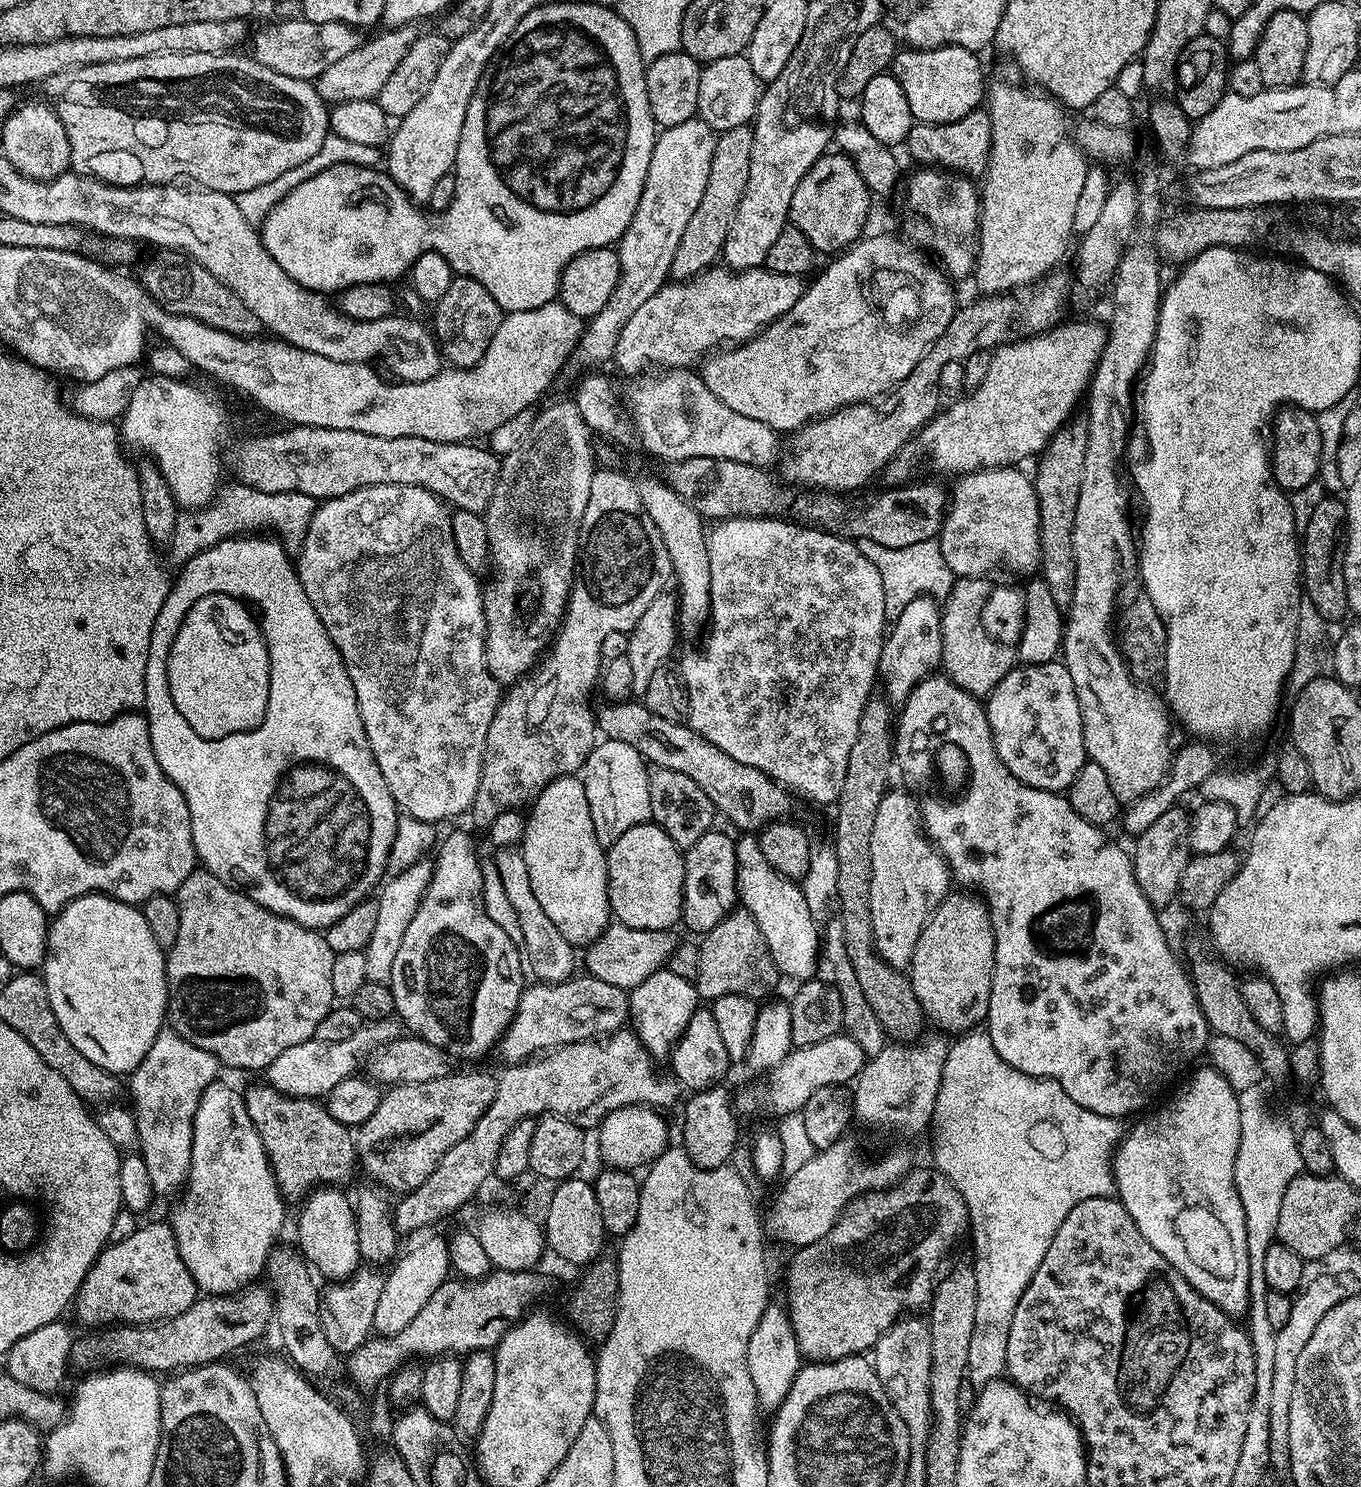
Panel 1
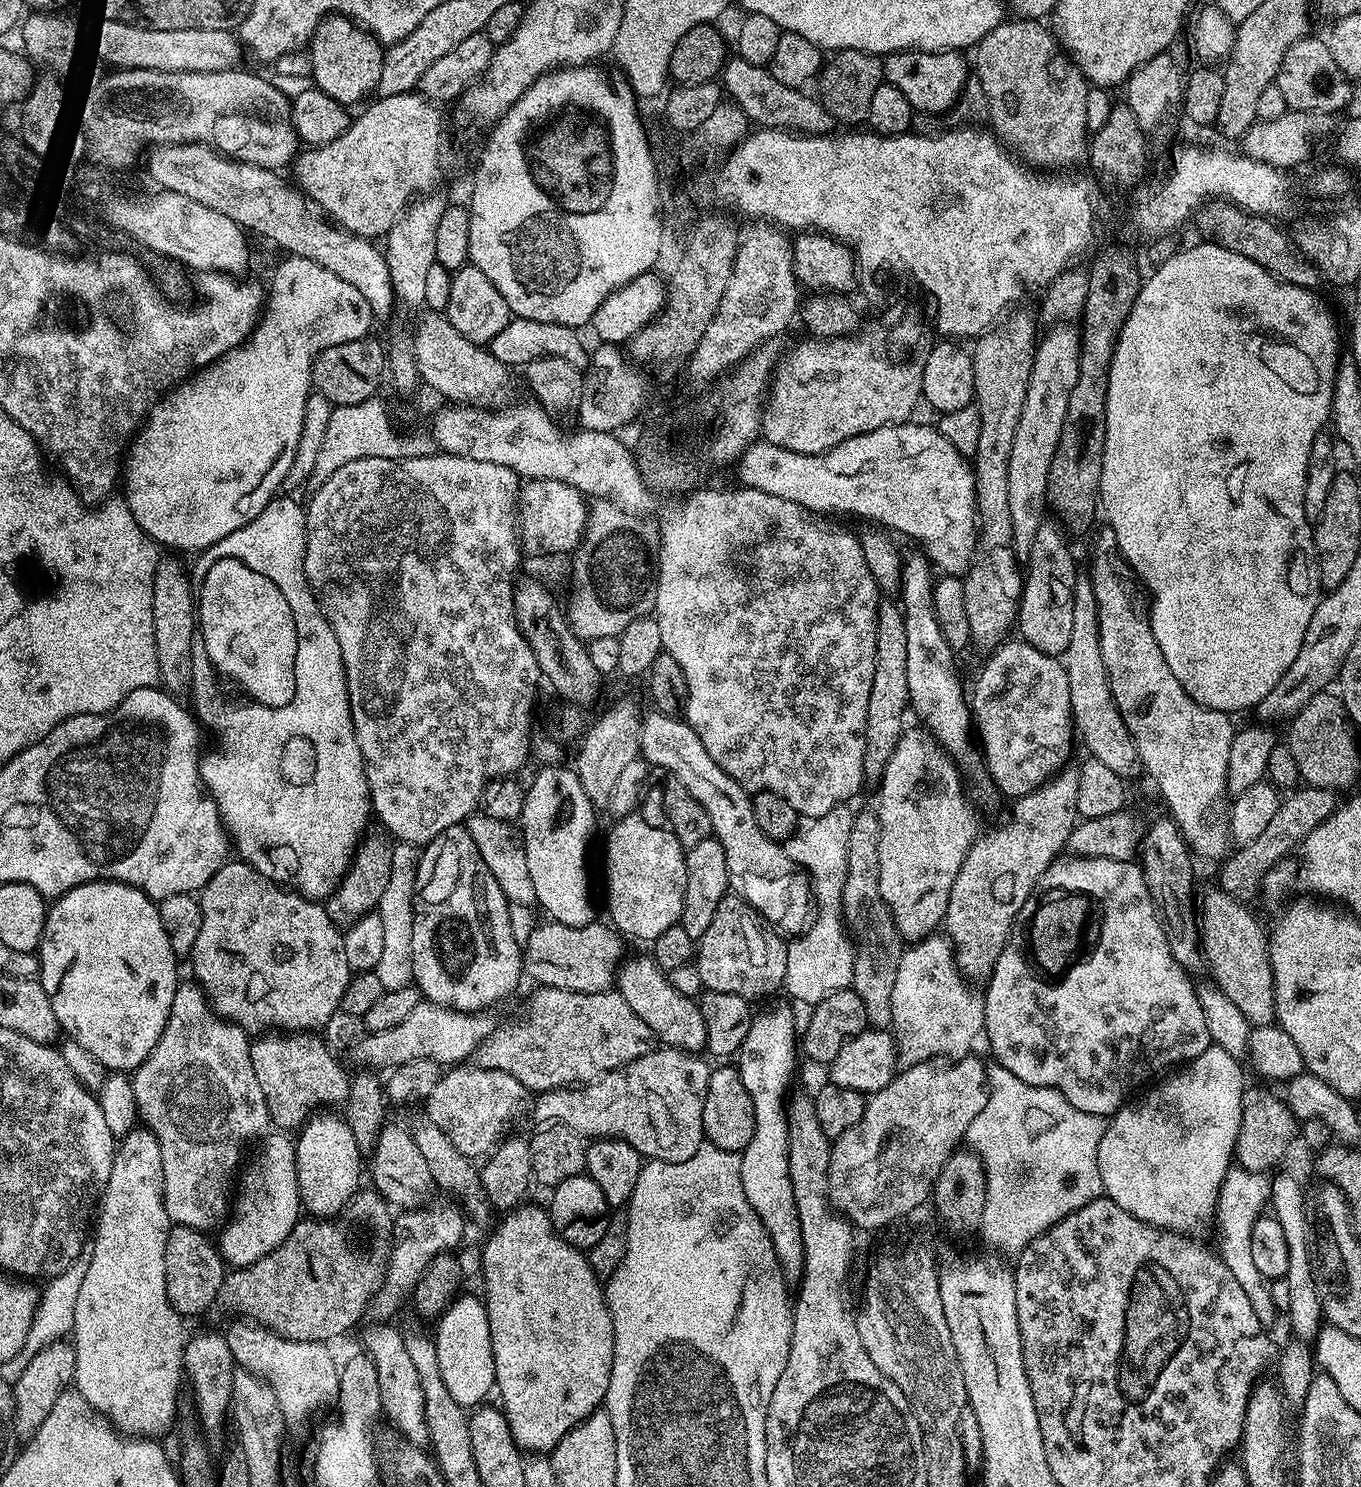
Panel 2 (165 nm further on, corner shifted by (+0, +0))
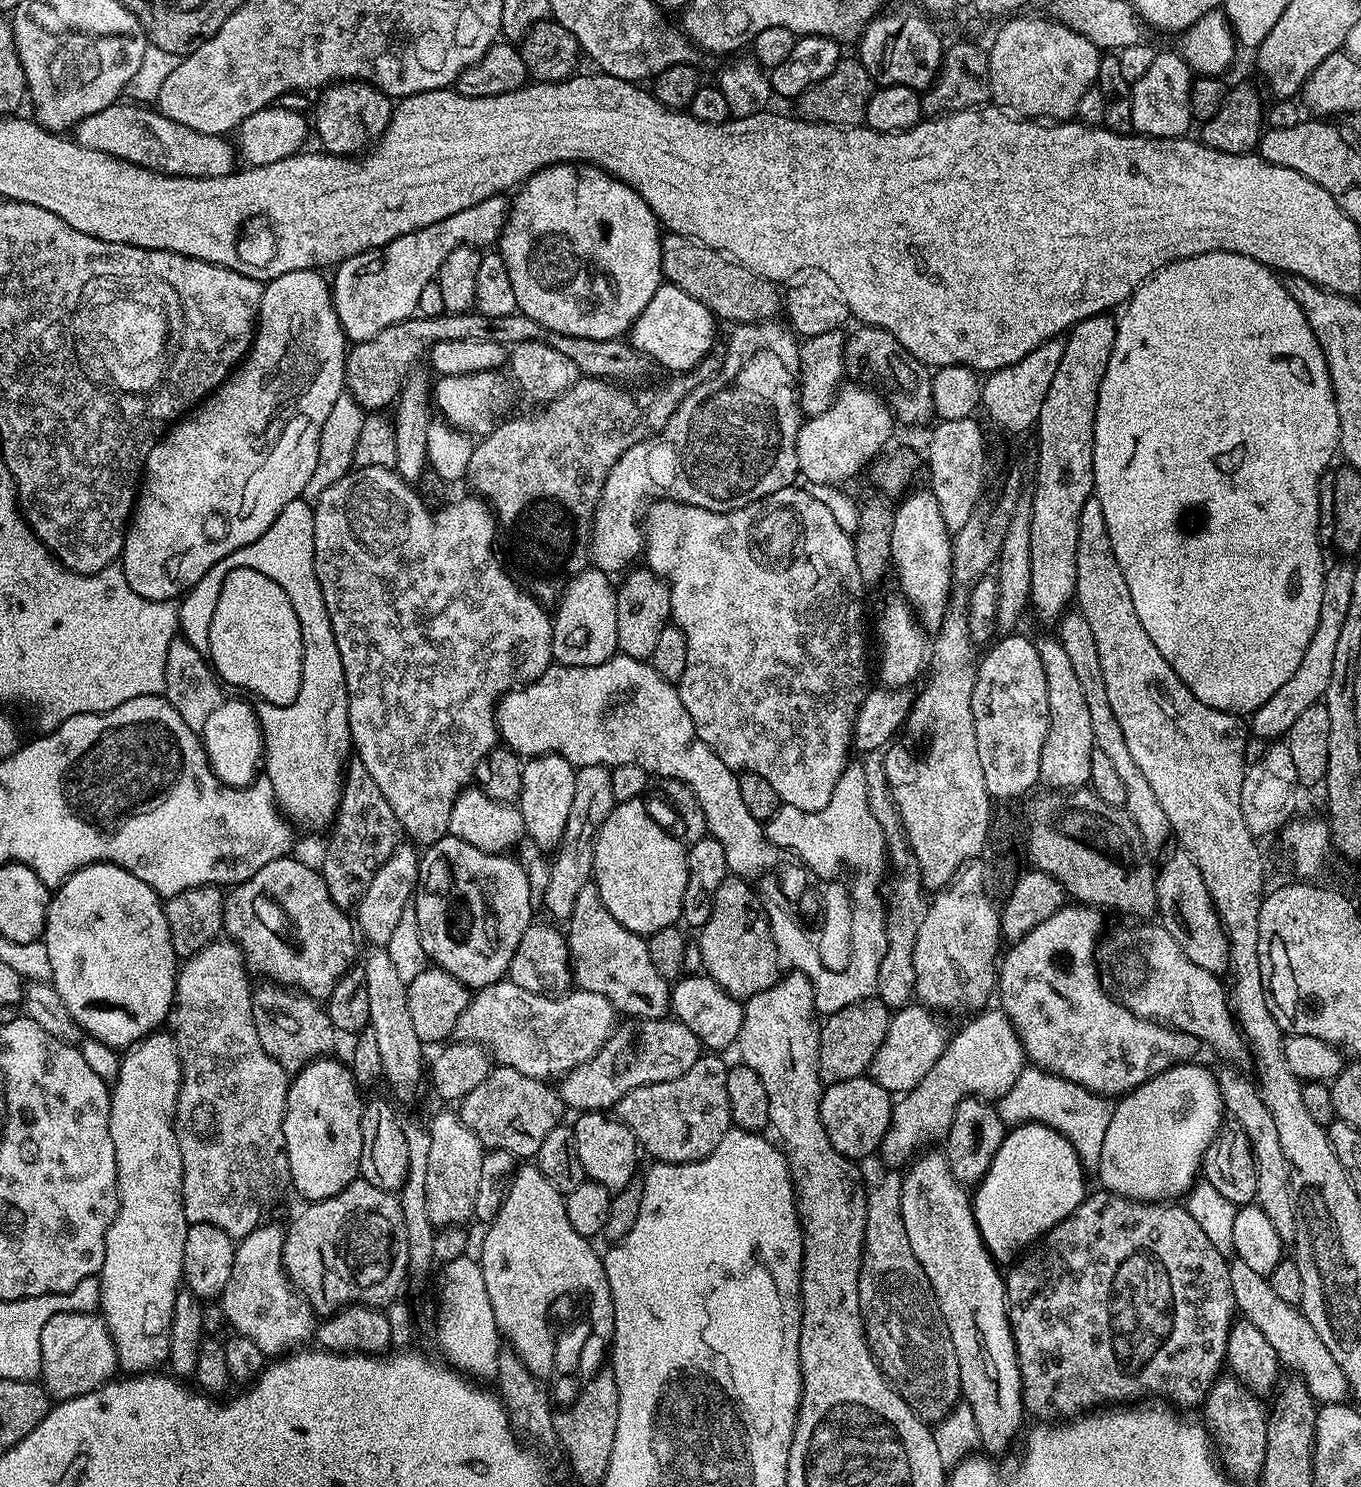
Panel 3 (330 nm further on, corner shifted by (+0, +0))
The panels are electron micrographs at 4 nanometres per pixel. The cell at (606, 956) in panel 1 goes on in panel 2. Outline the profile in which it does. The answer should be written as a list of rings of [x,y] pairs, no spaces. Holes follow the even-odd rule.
[[[555,922],[537,923],[530,938],[522,946],[522,968],[535,983],[542,988],[557,988],[558,990],[570,990],[571,992],[607,992],[613,987],[616,978],[616,969],[622,963],[625,955],[621,933],[607,923],[593,922],[586,926],[566,926]]]

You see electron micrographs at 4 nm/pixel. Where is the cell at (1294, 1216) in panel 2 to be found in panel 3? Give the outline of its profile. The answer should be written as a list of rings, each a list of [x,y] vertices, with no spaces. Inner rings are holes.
[[[1234,1066],[1217,1069],[1216,1080],[1219,1083],[1220,1097],[1223,1100],[1225,1113],[1231,1115],[1233,1120],[1245,1134],[1251,1143],[1252,1152],[1255,1154],[1256,1173],[1258,1174],[1258,1186],[1256,1187],[1256,1203],[1264,1209],[1278,1231],[1278,1236],[1285,1244],[1291,1243],[1296,1236],[1296,1214],[1292,1202],[1291,1172],[1279,1141],[1278,1129],[1275,1127],[1274,1118],[1266,1104],[1262,1102],[1259,1087],[1252,1083]]]

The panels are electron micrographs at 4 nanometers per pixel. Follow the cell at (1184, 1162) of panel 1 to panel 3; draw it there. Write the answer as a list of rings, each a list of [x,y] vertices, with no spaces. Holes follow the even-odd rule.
[[[1185,1062],[1167,1068],[1115,1101],[1110,1126],[1106,1126],[1098,1169],[1100,1180],[1104,1183],[1101,1185],[1107,1191],[1128,1196],[1131,1200],[1164,1202],[1169,1198],[1180,1198],[1176,1196],[1183,1197],[1196,1184],[1202,1172],[1208,1143],[1220,1131],[1220,1116],[1225,1111],[1213,1069],[1203,1068],[1196,1063]]]

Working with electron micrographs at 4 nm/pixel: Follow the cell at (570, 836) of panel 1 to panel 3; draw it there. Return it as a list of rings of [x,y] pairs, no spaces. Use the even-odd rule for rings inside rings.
[[[534,756],[523,765],[523,771],[518,807],[527,839],[540,848],[555,849],[566,830],[570,805],[574,803],[576,769],[561,756]]]

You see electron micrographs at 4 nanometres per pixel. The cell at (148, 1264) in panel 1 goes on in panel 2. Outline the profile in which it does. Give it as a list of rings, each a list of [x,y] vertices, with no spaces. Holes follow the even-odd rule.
[[[173,1227],[168,1234],[168,1253],[164,1261],[168,1267],[168,1297],[174,1306],[174,1310],[185,1318],[200,1316],[211,1304],[217,1303],[220,1295],[220,1287],[226,1275],[224,1257],[220,1255],[220,1249],[215,1243],[208,1241],[209,1237],[196,1228]]]

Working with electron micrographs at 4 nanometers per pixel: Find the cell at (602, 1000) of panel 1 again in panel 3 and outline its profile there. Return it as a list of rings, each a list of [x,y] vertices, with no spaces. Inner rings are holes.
[[[675,1018],[646,1020],[639,1027],[640,1036],[636,1032],[620,1031],[609,1036],[596,1057],[579,1064],[559,1081],[560,1098],[569,1109],[576,1108],[577,1113],[611,1109],[630,1090],[682,1078],[694,1062],[702,1059],[699,1038],[682,1021]]]

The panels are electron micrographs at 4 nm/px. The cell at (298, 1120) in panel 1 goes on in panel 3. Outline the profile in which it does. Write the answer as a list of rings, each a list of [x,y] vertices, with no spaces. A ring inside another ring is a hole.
[[[275,982],[256,984],[252,994],[252,1013],[254,1014],[254,1030],[258,1030],[258,1042],[262,1042],[262,1050],[278,1062],[285,1072],[295,1074],[301,1072],[310,1062],[327,1057],[328,1052],[336,1044],[338,1033],[328,1017],[327,1007],[321,1001],[305,996],[303,992]]]

